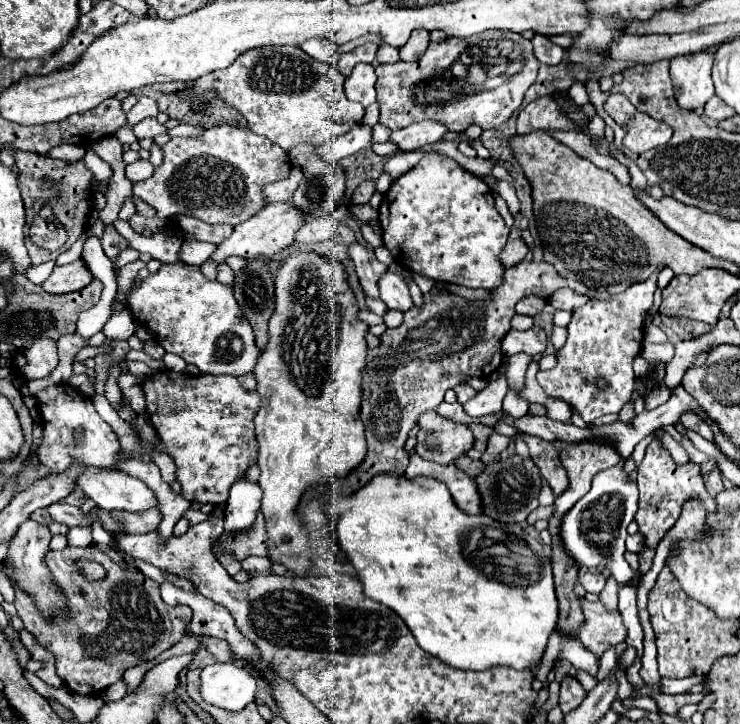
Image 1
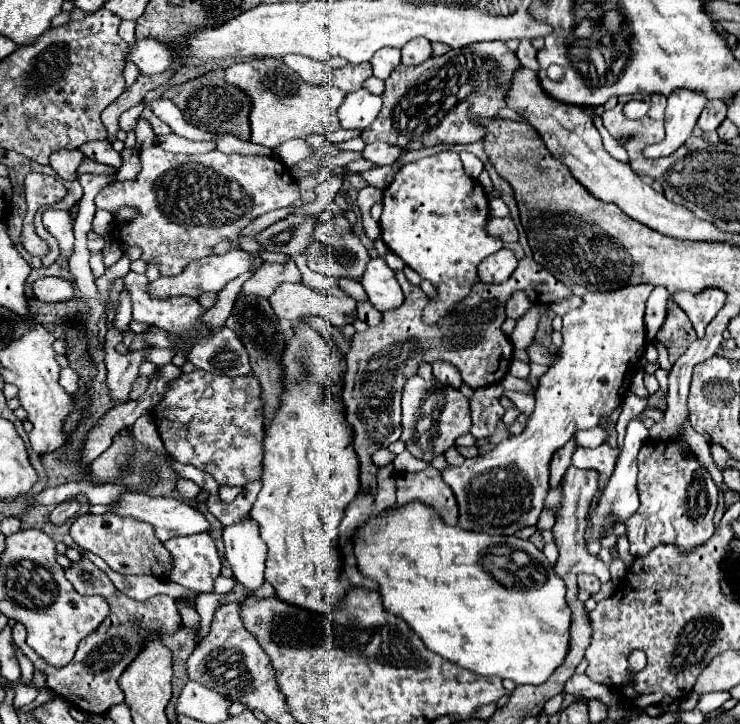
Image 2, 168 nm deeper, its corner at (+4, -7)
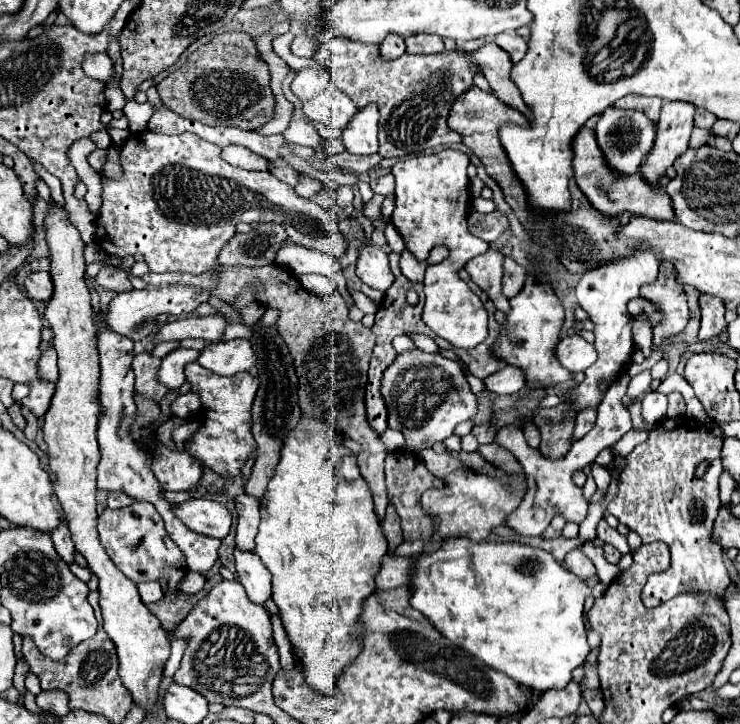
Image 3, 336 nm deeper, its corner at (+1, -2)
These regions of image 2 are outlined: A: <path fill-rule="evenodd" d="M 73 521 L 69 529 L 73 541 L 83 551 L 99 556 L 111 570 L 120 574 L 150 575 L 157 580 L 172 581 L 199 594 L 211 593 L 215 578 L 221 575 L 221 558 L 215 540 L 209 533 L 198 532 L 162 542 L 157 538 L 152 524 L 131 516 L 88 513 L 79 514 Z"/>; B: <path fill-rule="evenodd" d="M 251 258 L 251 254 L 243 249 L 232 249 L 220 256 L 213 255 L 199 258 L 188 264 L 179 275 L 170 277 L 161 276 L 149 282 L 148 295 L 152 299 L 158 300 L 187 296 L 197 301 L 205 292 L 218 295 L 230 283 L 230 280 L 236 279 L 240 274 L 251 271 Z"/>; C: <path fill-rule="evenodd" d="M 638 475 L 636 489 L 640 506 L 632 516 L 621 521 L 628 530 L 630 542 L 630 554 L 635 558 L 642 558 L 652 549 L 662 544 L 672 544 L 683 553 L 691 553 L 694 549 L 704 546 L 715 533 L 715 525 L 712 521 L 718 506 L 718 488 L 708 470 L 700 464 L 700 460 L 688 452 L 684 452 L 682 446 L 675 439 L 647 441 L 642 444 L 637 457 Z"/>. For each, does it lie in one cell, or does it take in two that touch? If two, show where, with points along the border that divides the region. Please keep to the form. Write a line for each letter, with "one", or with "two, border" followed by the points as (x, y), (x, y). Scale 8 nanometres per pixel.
A: two, border (165, 542), (164, 546), (168, 550), (169, 560), (172, 563), (166, 577), (168, 580)
B: one
C: one

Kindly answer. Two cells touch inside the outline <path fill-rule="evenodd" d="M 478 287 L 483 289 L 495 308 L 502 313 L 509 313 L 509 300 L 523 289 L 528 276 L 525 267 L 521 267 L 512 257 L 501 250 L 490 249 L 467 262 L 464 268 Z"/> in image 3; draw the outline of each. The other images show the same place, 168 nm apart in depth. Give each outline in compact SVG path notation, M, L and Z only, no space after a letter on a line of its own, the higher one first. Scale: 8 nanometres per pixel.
M489 248L486 253L468 261L464 269L475 284L489 295L495 308L507 314L511 311L511 305L510 299L502 293L505 259L506 255L501 250Z
M506 255L502 280L503 295L510 300L515 297L515 295L518 295L525 285L527 276L527 269L523 266L521 267L521 265L518 265L512 257Z

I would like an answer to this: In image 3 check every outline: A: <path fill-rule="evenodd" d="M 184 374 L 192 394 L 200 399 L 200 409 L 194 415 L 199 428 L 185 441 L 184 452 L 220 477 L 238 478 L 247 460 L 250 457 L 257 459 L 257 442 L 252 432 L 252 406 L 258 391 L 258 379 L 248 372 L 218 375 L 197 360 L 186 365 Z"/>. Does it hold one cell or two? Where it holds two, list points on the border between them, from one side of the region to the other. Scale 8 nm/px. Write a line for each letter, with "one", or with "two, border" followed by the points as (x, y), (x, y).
A: one

